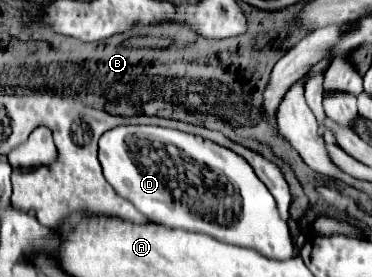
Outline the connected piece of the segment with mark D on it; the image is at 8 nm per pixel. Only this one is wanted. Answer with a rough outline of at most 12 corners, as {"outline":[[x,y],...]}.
{"outline":[[176,129],[100,137],[116,193],[154,223],[276,261],[272,193],[228,147]]}

